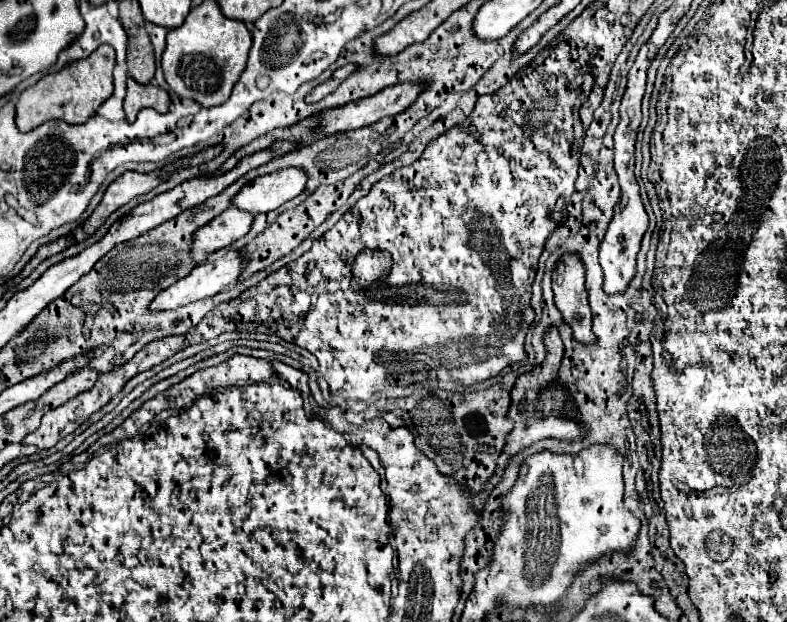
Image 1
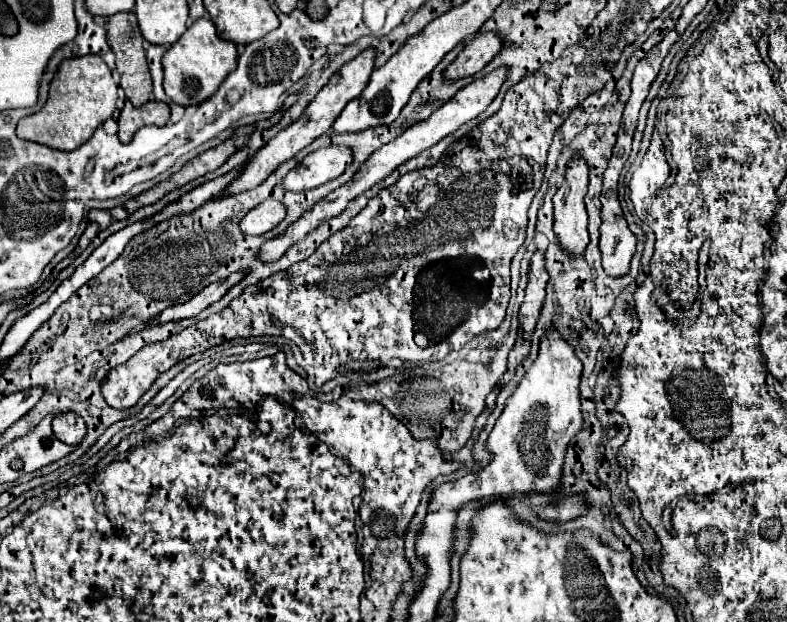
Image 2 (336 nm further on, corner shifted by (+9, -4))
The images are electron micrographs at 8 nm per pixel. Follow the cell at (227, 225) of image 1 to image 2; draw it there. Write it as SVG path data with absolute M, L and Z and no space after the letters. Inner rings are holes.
M265 200L263 204L259 204L257 208L249 210L241 218L239 228L247 236L259 236L259 234L265 234L267 230L275 228L283 218L285 218L283 204L275 202L275 200Z

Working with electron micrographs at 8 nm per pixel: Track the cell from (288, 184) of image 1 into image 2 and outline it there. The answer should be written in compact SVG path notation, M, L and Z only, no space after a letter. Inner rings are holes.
M327 146L319 148L299 166L295 166L285 178L283 178L283 188L291 192L307 192L315 186L325 184L327 180L333 180L345 172L345 168L351 164L351 150L345 146Z

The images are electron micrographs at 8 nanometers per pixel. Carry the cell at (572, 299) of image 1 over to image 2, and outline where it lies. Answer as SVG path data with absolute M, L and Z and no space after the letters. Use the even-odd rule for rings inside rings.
M575 158L565 174L565 182L553 196L555 204L555 226L553 232L565 254L575 258L583 254L589 242L587 232L587 212L583 198L587 194L587 174L589 168L581 158Z

